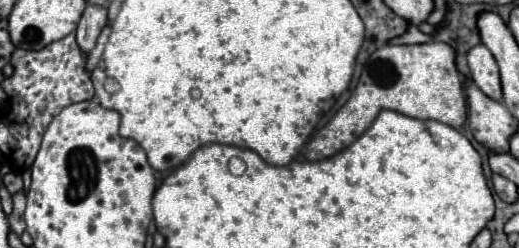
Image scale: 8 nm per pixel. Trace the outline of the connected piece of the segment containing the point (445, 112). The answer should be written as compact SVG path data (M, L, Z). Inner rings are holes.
M428 41L420 45L384 45L376 49L364 67L350 99L306 145L306 159L320 161L352 145L382 109L392 109L414 119L434 119L450 127L466 121L466 95L456 67L456 51L448 43Z

